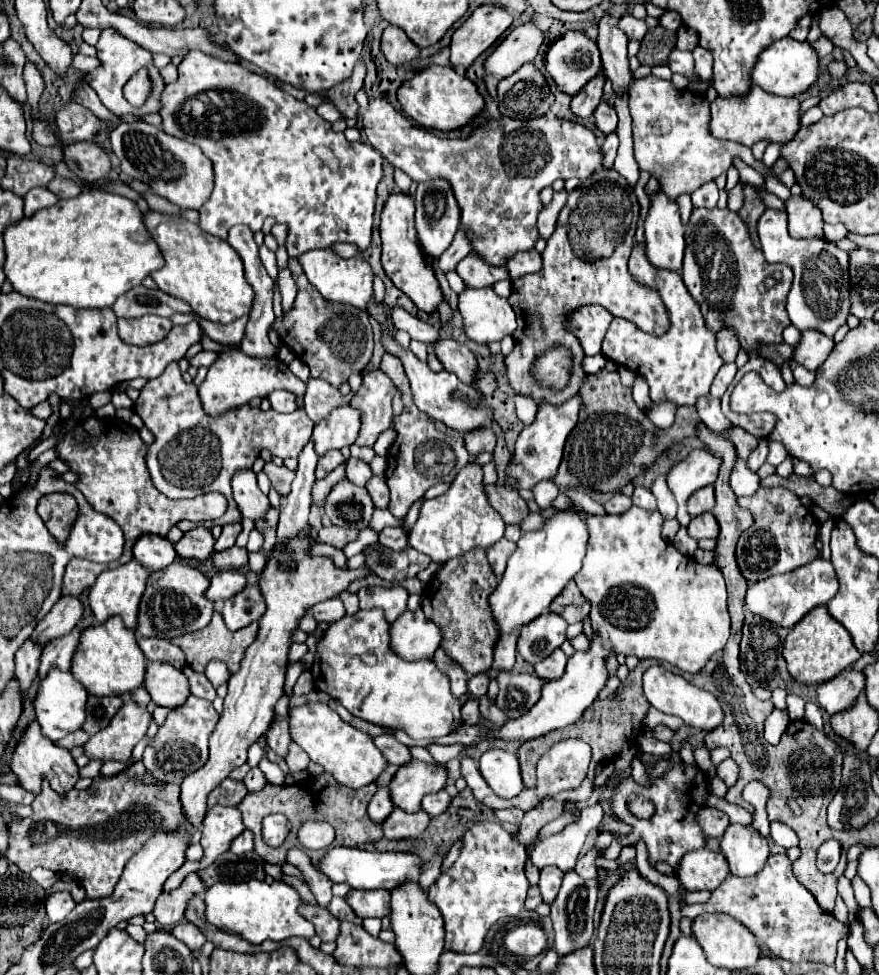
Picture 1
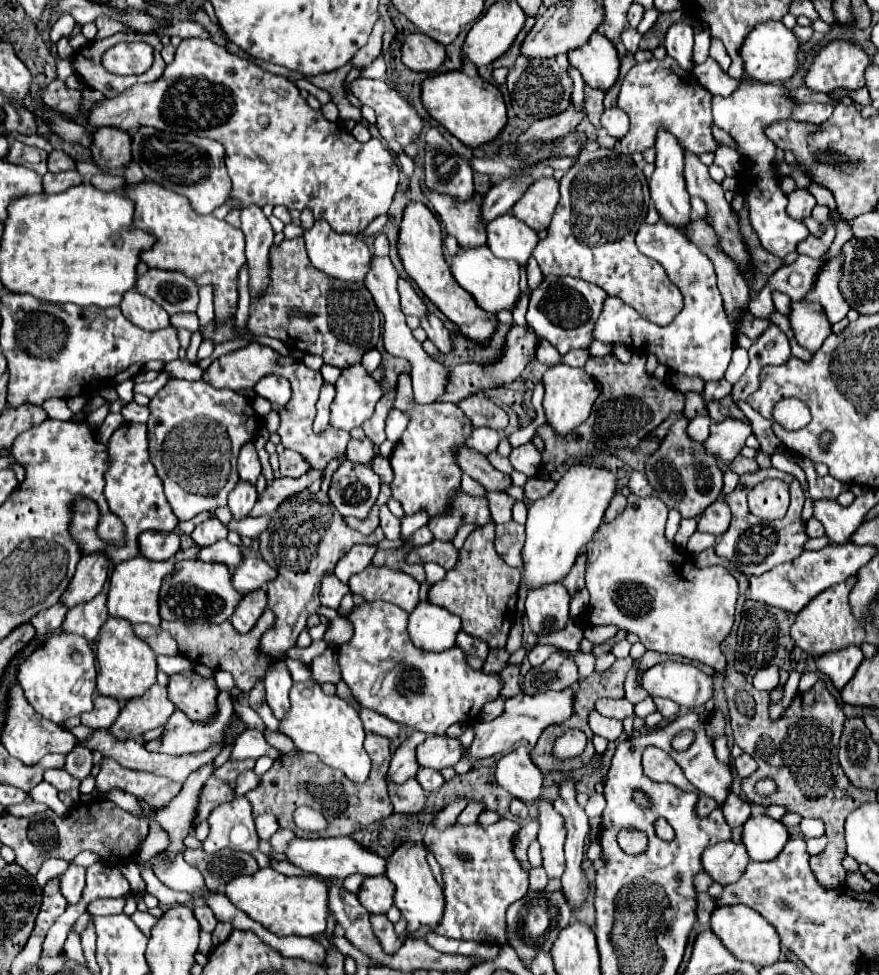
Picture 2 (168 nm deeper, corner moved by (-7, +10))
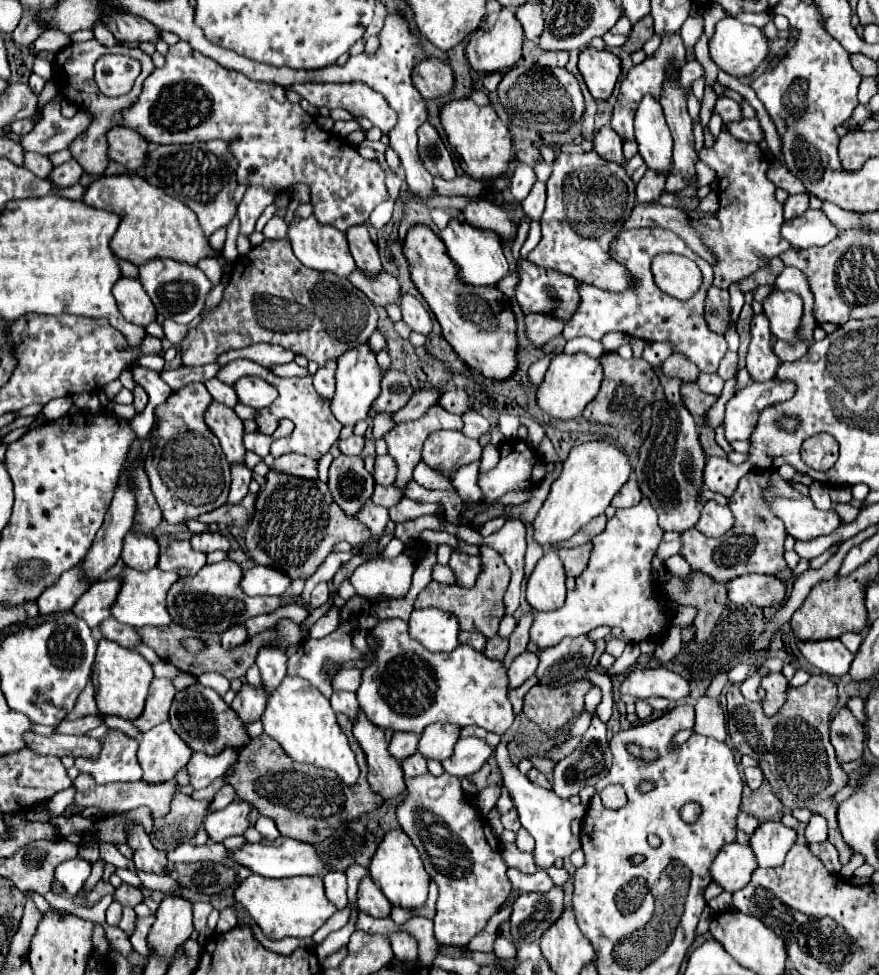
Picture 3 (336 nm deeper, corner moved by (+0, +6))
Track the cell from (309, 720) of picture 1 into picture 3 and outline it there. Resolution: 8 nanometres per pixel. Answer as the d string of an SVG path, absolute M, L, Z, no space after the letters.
M285 677L275 693L267 699L261 723L265 733L273 737L291 759L299 763L311 763L319 769L331 769L347 785L353 785L357 781L359 767L355 761L355 753L351 751L347 735L337 723L337 715L329 699L323 697L319 689L311 687L311 683L307 683L305 679Z

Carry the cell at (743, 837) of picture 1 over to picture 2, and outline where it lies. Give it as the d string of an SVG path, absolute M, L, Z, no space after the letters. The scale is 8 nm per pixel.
M768 815L750 817L742 833L742 843L746 845L746 851L752 861L776 859L788 839L790 833L786 825Z

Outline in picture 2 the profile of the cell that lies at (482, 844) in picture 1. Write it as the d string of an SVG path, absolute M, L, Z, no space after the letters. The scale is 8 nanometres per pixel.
M510 819L494 825L452 823L446 829L436 829L434 823L428 823L424 845L442 867L446 899L442 923L434 927L436 935L490 945L504 945L508 941L506 909L528 893L528 873L522 871L514 857L514 837L518 831L520 825Z

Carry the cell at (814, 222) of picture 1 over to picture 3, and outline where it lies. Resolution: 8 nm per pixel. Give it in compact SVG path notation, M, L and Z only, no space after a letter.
M789 195L789 199L783 203L783 217L793 219L803 215L809 209L809 195Z

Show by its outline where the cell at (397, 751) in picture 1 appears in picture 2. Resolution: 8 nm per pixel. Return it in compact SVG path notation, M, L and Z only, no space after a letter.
M360 705L360 709L358 709L358 715L360 715L360 719L362 719L366 731L380 733L382 737L388 737L388 739L396 737L398 731L400 731L400 725L392 723L390 719L386 719L386 717L382 717L382 715L378 715L378 713L374 713L374 711L362 707L362 705Z

